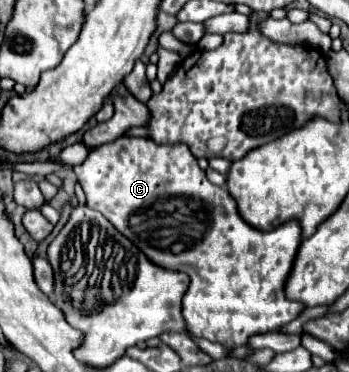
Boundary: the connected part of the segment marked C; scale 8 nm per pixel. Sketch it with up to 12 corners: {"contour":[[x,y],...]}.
{"contour":[[119,137],[87,207],[189,275],[185,329],[233,349],[303,311],[299,223],[239,217],[185,143]]}

